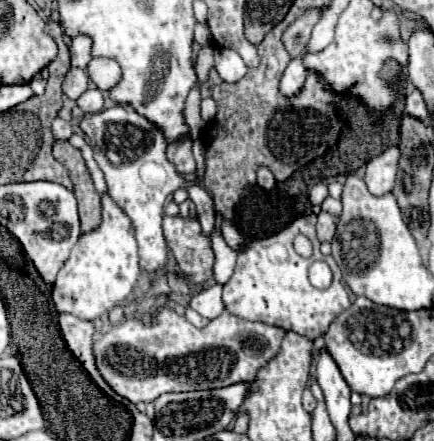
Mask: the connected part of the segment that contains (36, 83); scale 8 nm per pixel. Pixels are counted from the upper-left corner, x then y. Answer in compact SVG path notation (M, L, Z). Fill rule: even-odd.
M47 68L41 70L41 72L29 82L29 86L31 87L31 90L33 90L34 95L42 95L43 84L47 82L47 76L49 76L47 72L49 72Z

